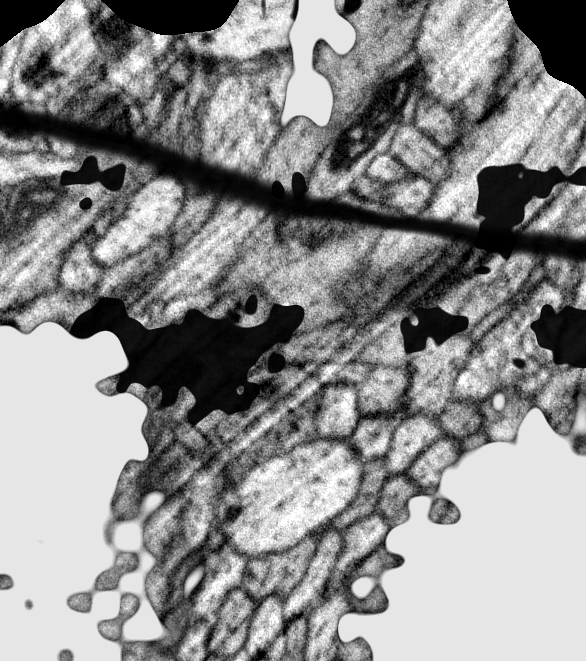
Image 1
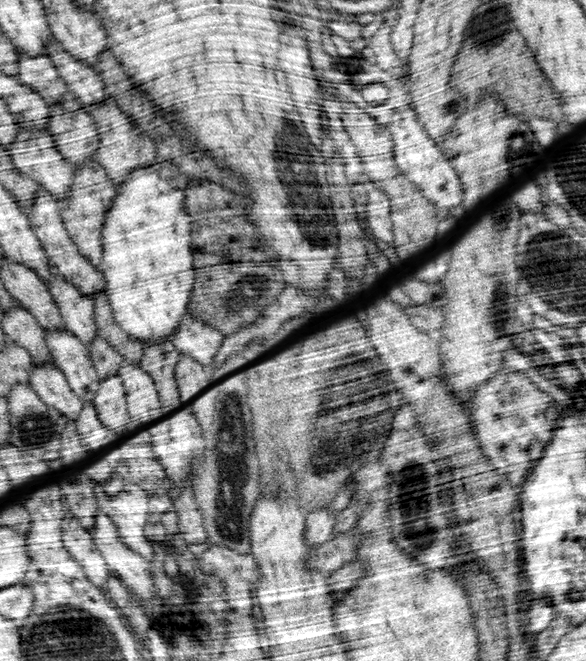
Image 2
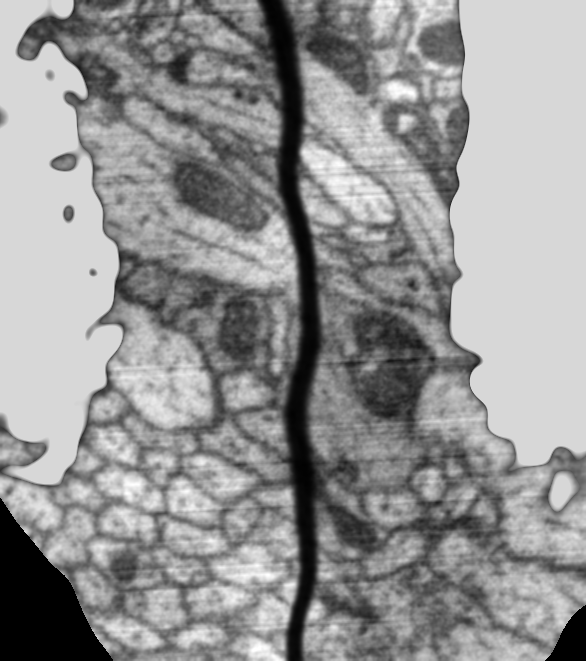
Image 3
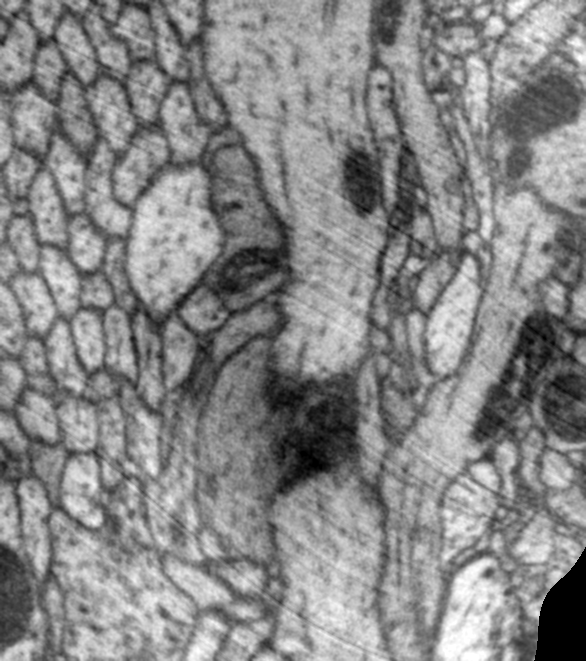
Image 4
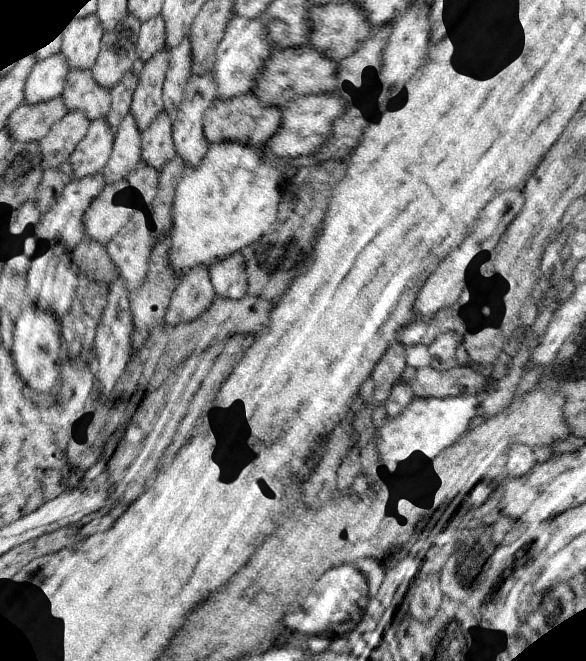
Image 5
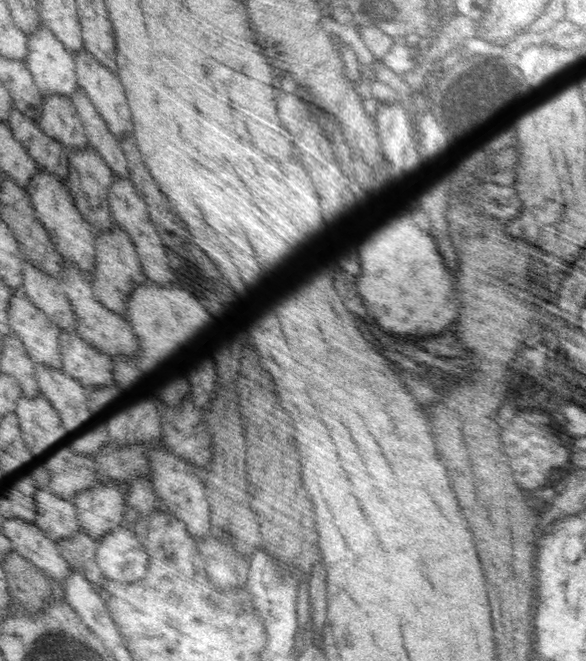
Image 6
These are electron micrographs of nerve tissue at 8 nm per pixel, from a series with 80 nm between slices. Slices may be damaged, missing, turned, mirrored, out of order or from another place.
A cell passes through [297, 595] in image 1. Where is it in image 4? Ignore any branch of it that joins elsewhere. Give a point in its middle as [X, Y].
[113, 219]

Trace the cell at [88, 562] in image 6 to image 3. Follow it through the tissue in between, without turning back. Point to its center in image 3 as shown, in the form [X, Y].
[271, 615]

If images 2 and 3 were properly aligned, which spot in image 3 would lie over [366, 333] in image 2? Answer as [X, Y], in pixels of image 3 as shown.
[352, 290]

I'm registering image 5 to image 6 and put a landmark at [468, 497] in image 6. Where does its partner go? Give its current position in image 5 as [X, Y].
[233, 592]

